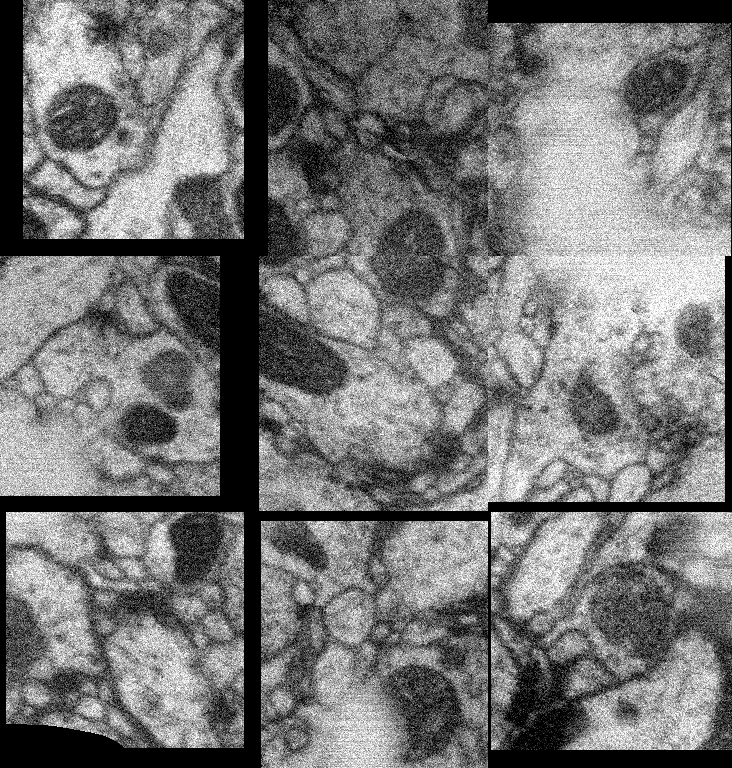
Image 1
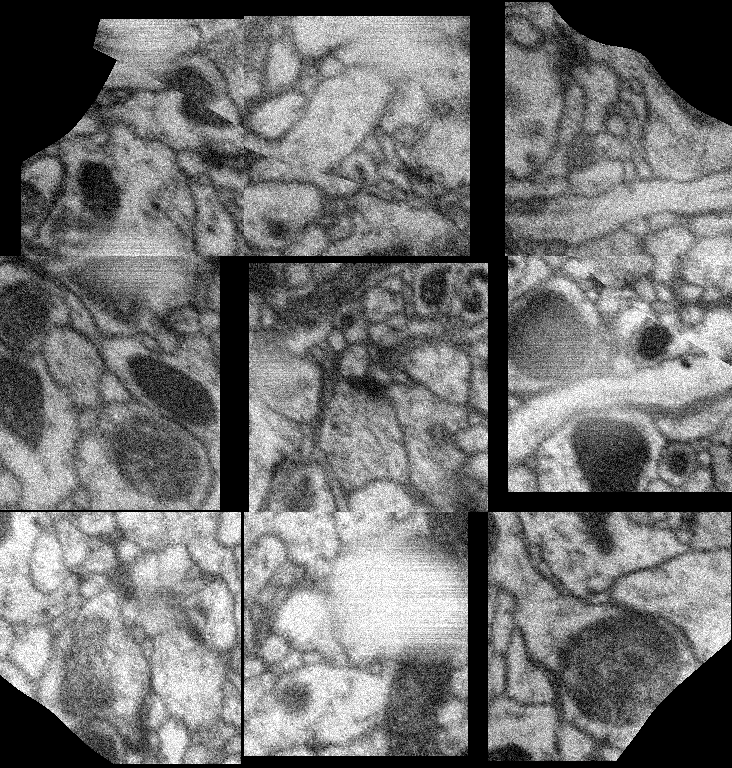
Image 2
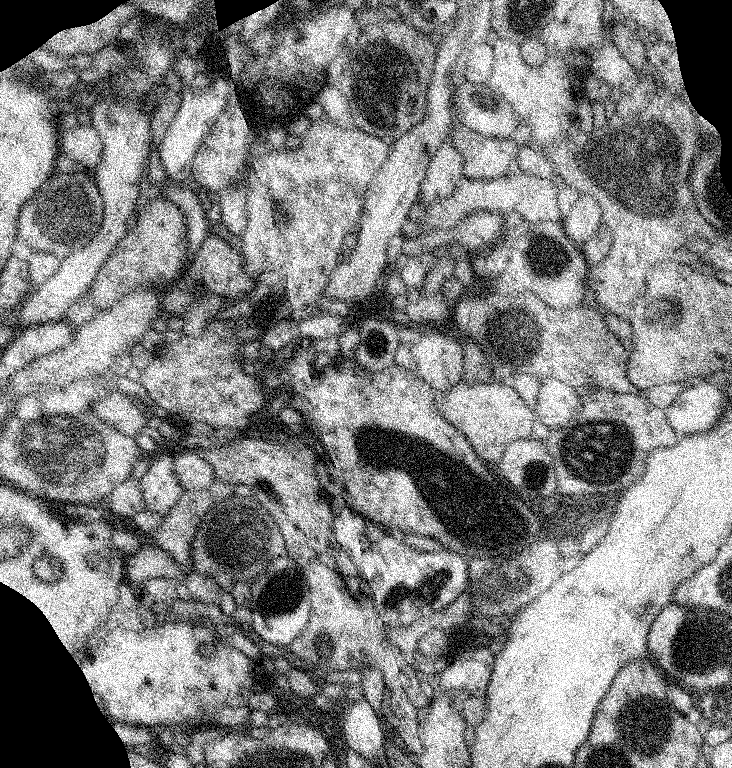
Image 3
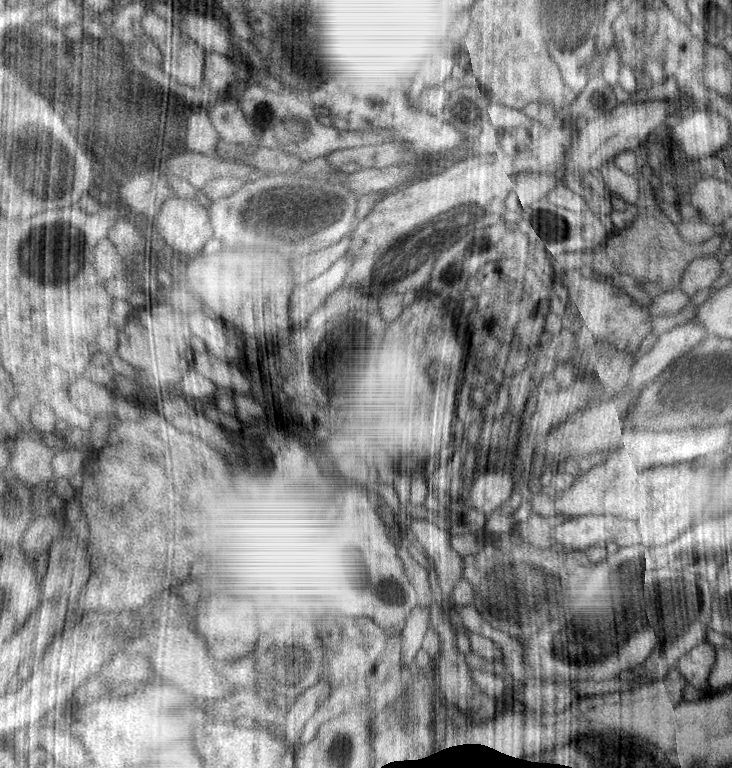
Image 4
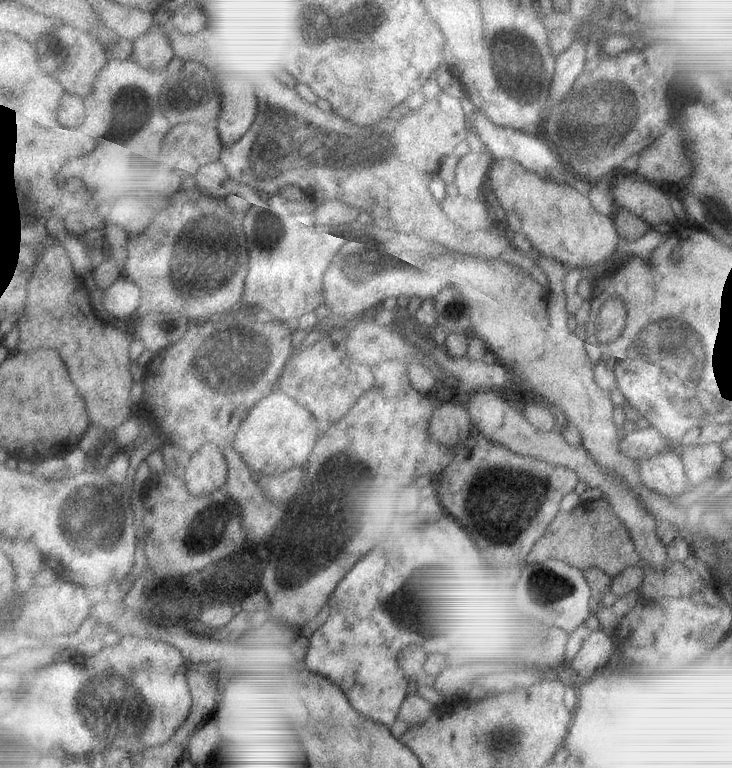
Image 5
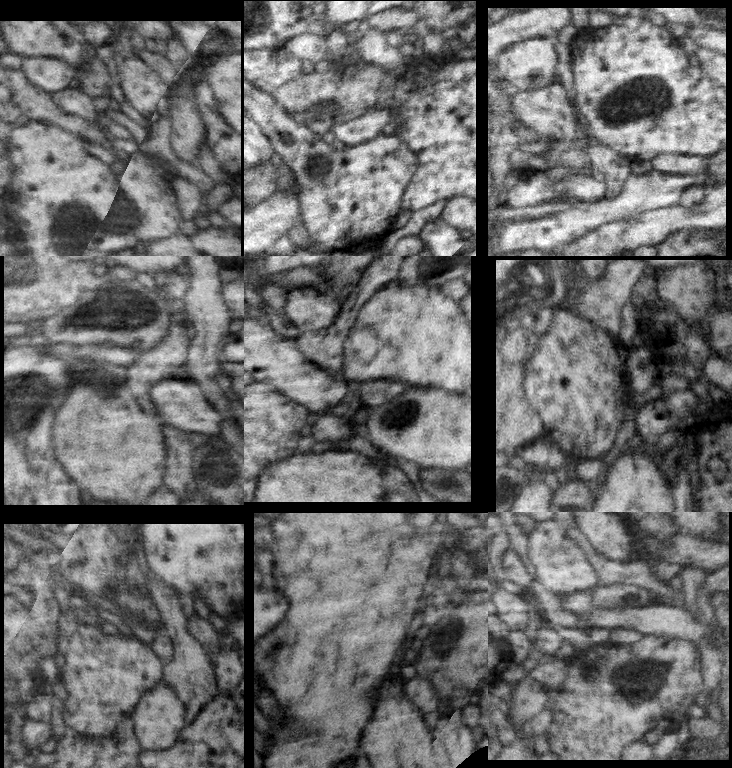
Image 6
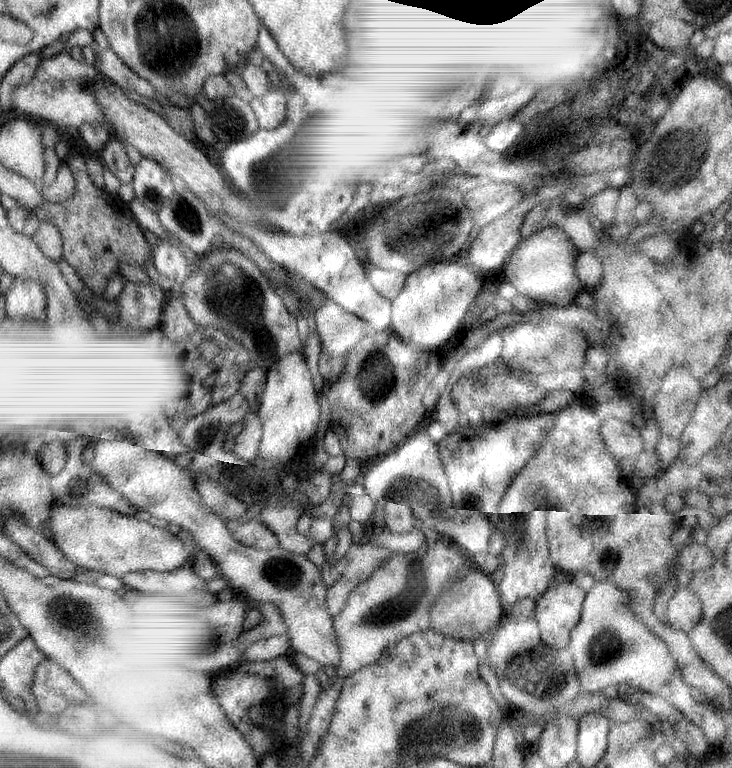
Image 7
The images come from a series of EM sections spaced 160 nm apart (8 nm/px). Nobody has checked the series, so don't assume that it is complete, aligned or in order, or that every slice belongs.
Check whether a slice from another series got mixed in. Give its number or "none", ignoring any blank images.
6

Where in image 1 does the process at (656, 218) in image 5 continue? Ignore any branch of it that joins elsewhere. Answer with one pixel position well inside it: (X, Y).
(565, 652)

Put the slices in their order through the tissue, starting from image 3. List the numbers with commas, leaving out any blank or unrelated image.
3, 1, 5, 2, 7, 4

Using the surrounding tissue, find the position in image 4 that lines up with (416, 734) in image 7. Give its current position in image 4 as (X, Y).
(363, 711)

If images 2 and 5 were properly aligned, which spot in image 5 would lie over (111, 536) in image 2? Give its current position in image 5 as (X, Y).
(109, 231)

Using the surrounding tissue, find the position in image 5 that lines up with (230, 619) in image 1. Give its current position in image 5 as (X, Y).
(613, 560)

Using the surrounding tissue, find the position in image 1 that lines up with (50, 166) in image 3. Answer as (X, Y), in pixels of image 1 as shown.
(679, 595)

